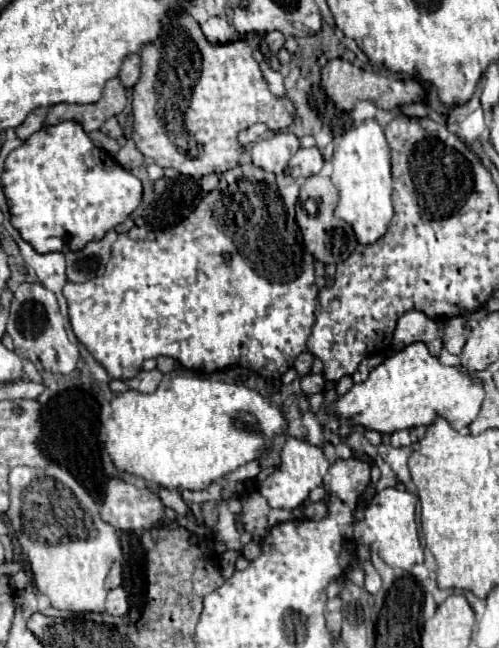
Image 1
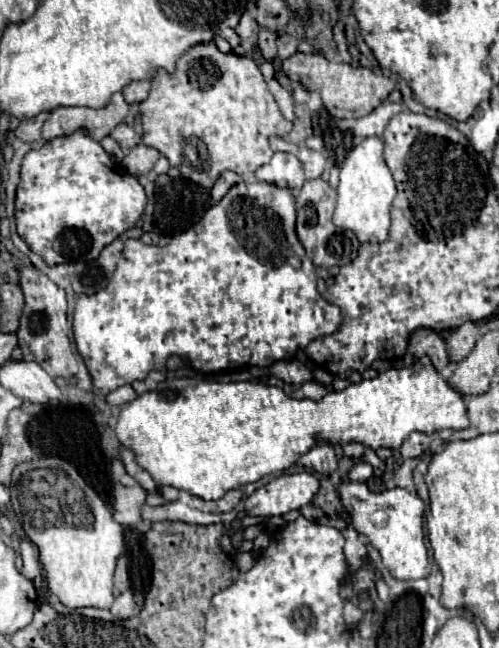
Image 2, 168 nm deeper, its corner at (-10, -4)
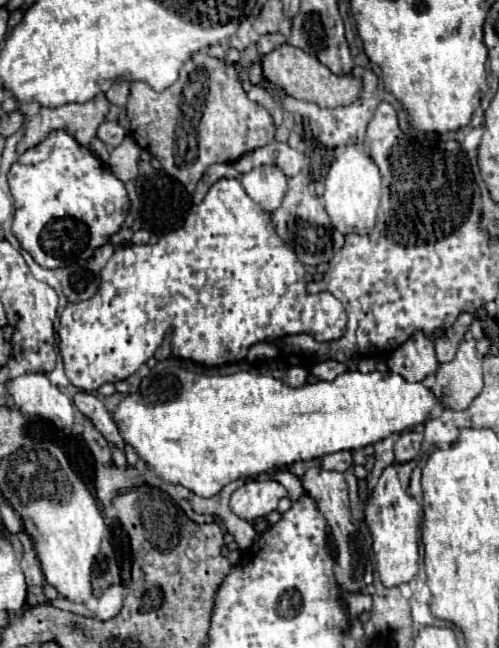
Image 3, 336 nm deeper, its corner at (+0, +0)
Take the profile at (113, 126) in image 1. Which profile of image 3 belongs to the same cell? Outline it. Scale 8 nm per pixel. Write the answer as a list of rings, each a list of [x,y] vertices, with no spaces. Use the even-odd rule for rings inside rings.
[[[103,122],[103,124],[99,126],[99,130],[97,130],[97,138],[99,138],[101,142],[105,142],[107,146],[111,146],[111,148],[119,146],[119,144],[123,142],[125,134],[127,134],[127,132],[125,132],[117,122]]]

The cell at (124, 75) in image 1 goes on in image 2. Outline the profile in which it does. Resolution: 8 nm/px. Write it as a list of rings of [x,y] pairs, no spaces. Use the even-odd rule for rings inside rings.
[[[135,80],[135,82],[131,82],[131,84],[127,84],[127,86],[123,88],[123,96],[125,96],[125,100],[127,100],[129,104],[141,102],[141,100],[147,98],[149,88],[151,88],[151,80]]]

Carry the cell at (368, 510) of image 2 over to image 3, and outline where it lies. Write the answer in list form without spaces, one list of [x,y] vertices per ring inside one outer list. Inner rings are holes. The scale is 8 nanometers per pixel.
[[[395,464],[387,466],[381,472],[371,498],[365,502],[365,522],[373,536],[377,572],[385,588],[393,588],[413,580],[419,570],[419,538],[417,538],[421,524],[419,512],[421,506],[401,488]]]

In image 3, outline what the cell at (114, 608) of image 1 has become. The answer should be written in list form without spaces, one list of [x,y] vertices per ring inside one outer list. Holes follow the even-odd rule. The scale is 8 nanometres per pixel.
[[[111,586],[105,590],[105,594],[99,598],[99,608],[97,608],[97,618],[99,620],[111,620],[121,612],[123,606],[123,588],[121,586]]]

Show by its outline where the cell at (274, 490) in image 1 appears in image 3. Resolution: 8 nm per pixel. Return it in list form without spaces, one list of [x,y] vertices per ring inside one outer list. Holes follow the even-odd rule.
[[[273,480],[265,482],[247,482],[231,494],[229,508],[233,514],[247,522],[255,522],[255,518],[265,518],[269,512],[277,510],[277,502],[287,496],[287,490]]]

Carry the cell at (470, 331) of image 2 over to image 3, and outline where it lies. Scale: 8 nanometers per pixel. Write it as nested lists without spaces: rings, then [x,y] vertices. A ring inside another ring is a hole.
[[[463,312],[463,314],[457,318],[457,322],[455,322],[451,328],[447,328],[445,336],[441,336],[441,338],[435,342],[437,360],[439,360],[441,364],[453,360],[453,356],[455,356],[455,352],[457,352],[457,346],[459,346],[459,342],[463,340],[463,336],[465,336],[467,328],[471,326],[471,322],[473,322],[473,316],[467,314],[467,312]]]

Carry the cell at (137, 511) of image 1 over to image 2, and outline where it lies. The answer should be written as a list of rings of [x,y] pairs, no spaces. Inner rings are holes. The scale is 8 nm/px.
[[[115,460],[111,464],[111,478],[113,478],[113,518],[123,526],[135,526],[141,522],[141,508],[145,506],[147,492],[133,480],[121,460]]]

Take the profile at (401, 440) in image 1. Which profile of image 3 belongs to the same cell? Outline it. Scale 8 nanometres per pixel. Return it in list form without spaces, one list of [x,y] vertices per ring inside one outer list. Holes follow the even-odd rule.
[[[411,430],[401,434],[395,442],[395,462],[397,464],[411,462],[419,454],[419,446],[421,446],[421,436],[417,432]]]

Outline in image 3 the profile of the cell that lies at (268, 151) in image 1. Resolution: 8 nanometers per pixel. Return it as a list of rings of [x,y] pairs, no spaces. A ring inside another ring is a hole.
[[[275,166],[253,168],[251,172],[243,174],[241,184],[243,184],[245,192],[257,204],[261,204],[261,208],[265,212],[277,210],[277,206],[281,204],[281,200],[285,196],[285,190],[287,190],[287,178]]]

